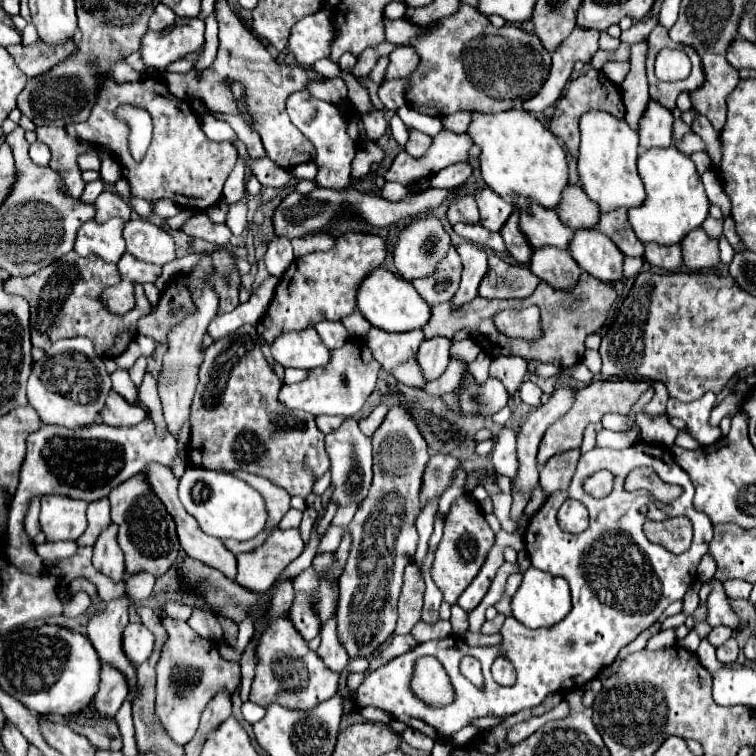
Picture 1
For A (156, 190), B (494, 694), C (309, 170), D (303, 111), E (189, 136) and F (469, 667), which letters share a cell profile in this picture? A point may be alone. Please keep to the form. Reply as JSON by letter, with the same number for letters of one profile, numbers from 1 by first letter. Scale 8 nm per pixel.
{"A":1,"B":2,"C":3,"D":4,"E":1,"F":5}

